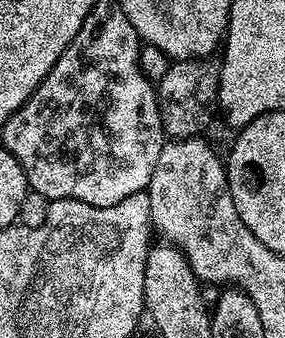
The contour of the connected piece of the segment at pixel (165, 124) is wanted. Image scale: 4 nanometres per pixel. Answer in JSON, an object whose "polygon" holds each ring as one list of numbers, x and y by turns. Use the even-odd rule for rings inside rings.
{"polygon":[[183,59,171,62,168,73,156,85,158,112,162,118,162,130,170,139,193,139,216,119,218,111,217,62,205,59]]}

